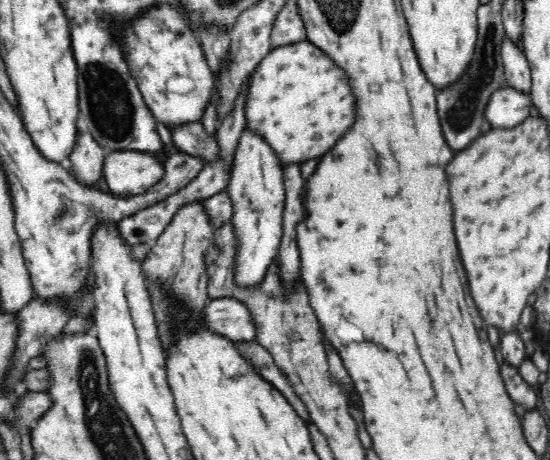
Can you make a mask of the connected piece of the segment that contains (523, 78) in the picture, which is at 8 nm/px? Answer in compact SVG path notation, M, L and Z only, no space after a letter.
M506 37L502 41L502 60L507 85L516 91L530 95L532 87L531 70L523 51L514 45L514 41Z

